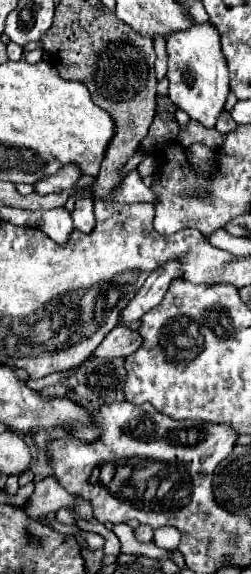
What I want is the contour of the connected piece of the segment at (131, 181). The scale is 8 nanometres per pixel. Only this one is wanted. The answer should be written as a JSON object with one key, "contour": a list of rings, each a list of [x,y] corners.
{"contour":[[[132,168],[132,172],[124,178],[122,186],[114,190],[112,200],[120,202],[120,204],[132,204],[132,202],[150,202],[150,204],[154,204],[156,194],[152,192],[152,188],[144,186],[142,176],[138,174],[138,170]]]}

